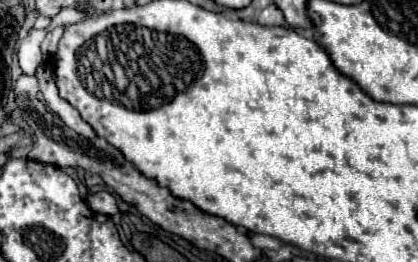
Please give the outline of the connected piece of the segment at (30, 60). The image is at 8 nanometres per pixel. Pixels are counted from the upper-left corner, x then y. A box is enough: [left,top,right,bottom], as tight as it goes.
[19,29,45,75]

